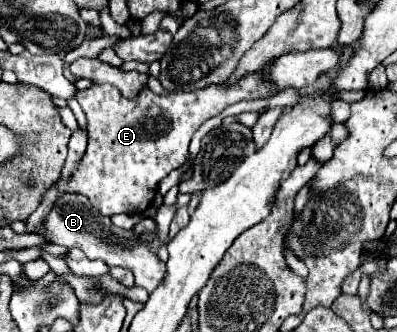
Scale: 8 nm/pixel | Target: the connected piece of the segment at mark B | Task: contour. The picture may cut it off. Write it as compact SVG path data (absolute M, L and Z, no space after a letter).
M63 194L45 216L39 232L43 236L49 236L47 240L53 244L81 248L89 260L103 260L109 268L129 268L135 274L135 286L141 286L147 292L153 292L165 276L165 264L159 262L157 254L153 254L141 238L137 238L131 230L121 230L113 226L111 220L107 216L101 216L81 194Z

